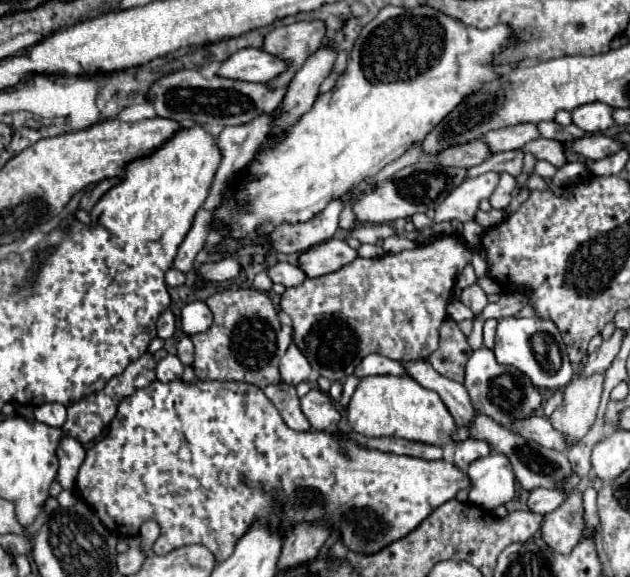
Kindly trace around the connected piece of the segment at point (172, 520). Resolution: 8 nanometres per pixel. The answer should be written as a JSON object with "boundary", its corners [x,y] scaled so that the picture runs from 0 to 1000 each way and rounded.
{"boundary":[[[248,657],[235,671],[219,674],[213,685],[200,688],[187,702],[187,716],[184,716],[181,730],[175,733],[175,744],[168,747],[168,754],[137,782],[137,799],[130,802],[124,830],[121,830],[121,851],[127,854],[127,861],[133,861],[140,875],[146,875],[146,882],[156,889],[159,903],[181,927],[187,927],[187,931],[219,927],[222,910],[235,899],[244,899],[254,910],[254,931],[241,945],[241,955],[248,962],[263,962],[273,951],[283,951],[289,945],[317,941],[340,958],[343,972],[356,972],[368,962],[375,938],[394,920],[394,913],[400,910],[403,899],[419,899],[419,906],[425,906],[432,913],[448,910],[454,917],[463,917],[467,903],[521,899],[521,910],[527,917],[540,917],[540,931],[556,951],[578,955],[578,958],[597,958],[597,955],[610,951],[613,945],[644,931],[651,920],[657,920],[657,913],[663,913],[692,879],[721,865],[730,847],[746,851],[746,827],[733,813],[727,813],[721,802],[711,802],[705,795],[676,799],[676,795],[663,795],[663,792],[584,782],[584,778],[568,775],[562,764],[540,764],[533,754],[524,754],[517,747],[483,747],[483,750],[463,747],[460,740],[454,740],[454,733],[441,719],[441,709],[429,698],[429,692],[422,692],[416,674],[410,674],[406,667],[397,667],[397,664],[381,664],[381,660],[365,660],[365,664],[314,660],[314,664],[298,667],[292,660],[257,664]]]}

